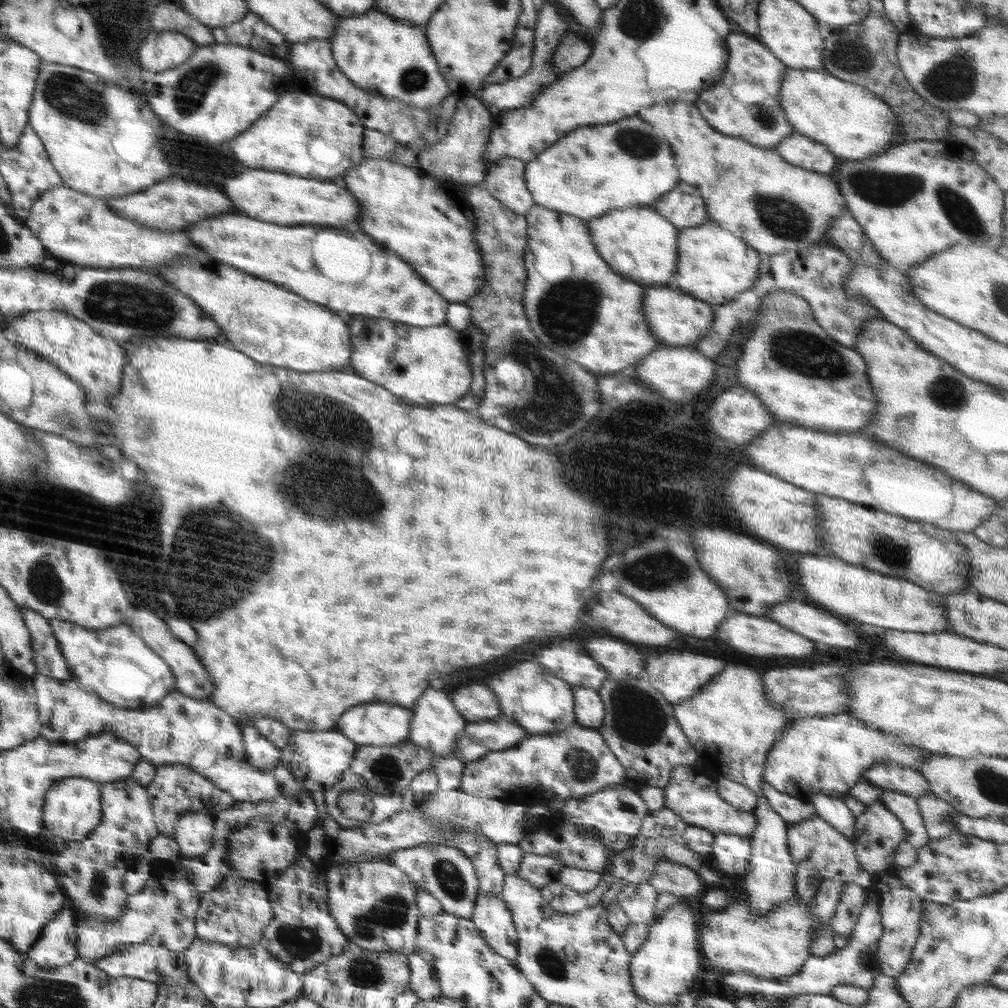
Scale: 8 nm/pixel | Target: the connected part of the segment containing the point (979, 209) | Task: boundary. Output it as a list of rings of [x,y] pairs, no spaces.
[[[918,140],[890,146],[866,160],[842,160],[838,187],[846,199],[846,208],[879,255],[902,272],[956,244],[986,244],[988,250],[1002,251],[1005,191],[974,160],[974,151],[968,146],[952,140]]]

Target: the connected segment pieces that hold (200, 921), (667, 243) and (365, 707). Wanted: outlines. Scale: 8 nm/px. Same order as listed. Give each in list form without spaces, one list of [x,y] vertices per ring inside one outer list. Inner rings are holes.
[[[232,871],[215,890],[202,894],[195,917],[194,931],[198,939],[234,947],[252,947],[258,944],[264,934],[264,928],[274,918],[268,892],[256,879],[244,877]]]
[[[652,206],[614,209],[605,212],[598,218],[587,220],[586,225],[590,229],[590,237],[592,237],[592,243],[596,245],[596,251],[614,269],[614,272],[625,279],[649,287],[669,285],[672,274],[676,272],[678,262],[678,234],[680,228],[656,212],[656,209],[652,208]]]
[[[385,702],[358,704],[340,715],[336,729],[357,745],[398,745],[408,741],[410,722],[414,716],[413,708]]]

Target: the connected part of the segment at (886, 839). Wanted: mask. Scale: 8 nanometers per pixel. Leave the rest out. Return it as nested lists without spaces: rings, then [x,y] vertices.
[[[876,801],[868,805],[866,811],[855,818],[854,835],[853,844],[857,861],[867,873],[872,875],[884,870],[898,869],[895,864],[897,847],[908,840],[908,837],[902,821],[898,820],[886,806]]]

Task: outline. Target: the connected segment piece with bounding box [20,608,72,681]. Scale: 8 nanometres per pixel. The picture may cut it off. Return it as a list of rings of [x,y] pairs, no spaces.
[[[20,608],[23,612],[24,624],[27,625],[32,636],[32,655],[34,664],[38,668],[38,674],[58,680],[72,679],[70,665],[66,657],[62,655],[62,649],[58,645],[58,639],[54,637],[54,631],[50,623],[34,610]]]

